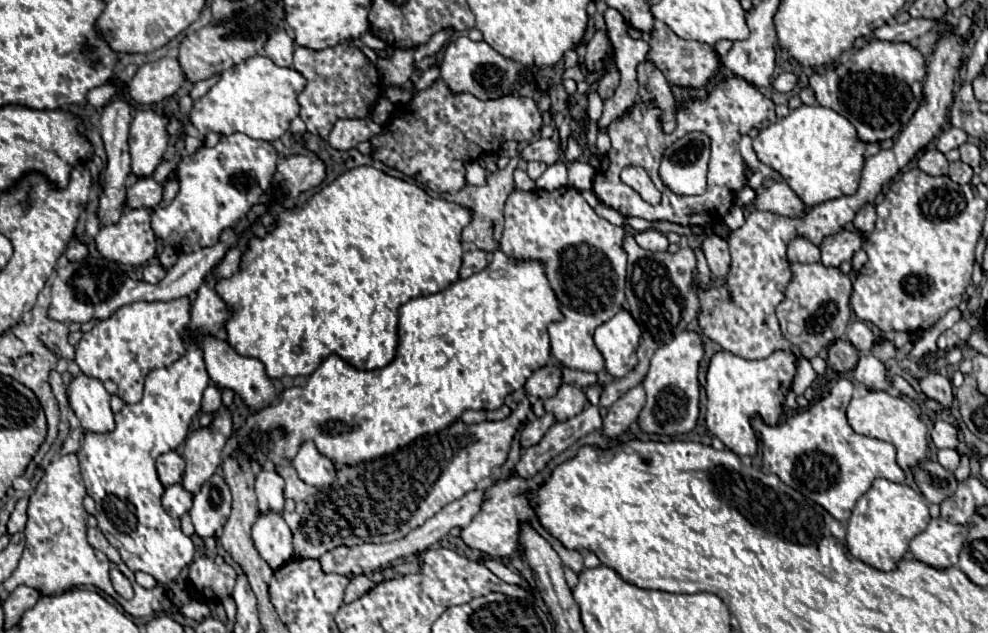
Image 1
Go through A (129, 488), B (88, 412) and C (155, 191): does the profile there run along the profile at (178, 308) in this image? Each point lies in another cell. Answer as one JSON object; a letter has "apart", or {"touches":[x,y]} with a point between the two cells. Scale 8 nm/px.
{"A":{"touches":[152,370]},"B":{"touches":[92,377]},"C":"apart"}

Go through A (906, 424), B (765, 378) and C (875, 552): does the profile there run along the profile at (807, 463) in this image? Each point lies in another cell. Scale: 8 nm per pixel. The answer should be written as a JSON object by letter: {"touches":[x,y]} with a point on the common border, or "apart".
{"A":{"touches":[871,436]},"B":{"touches":[763,422]},"C":{"touches":[867,490]}}

